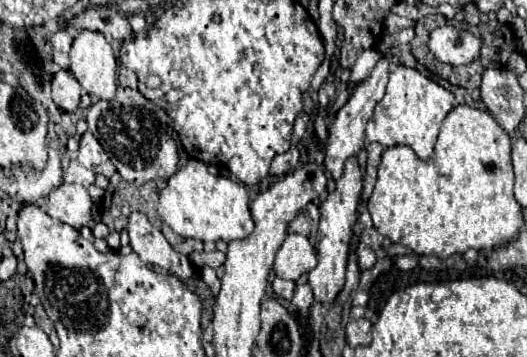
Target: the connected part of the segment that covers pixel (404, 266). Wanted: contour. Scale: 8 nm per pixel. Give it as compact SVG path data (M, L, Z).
M416 254L400 256L394 263L398 265L398 268L404 271L412 270L418 266L419 256Z

